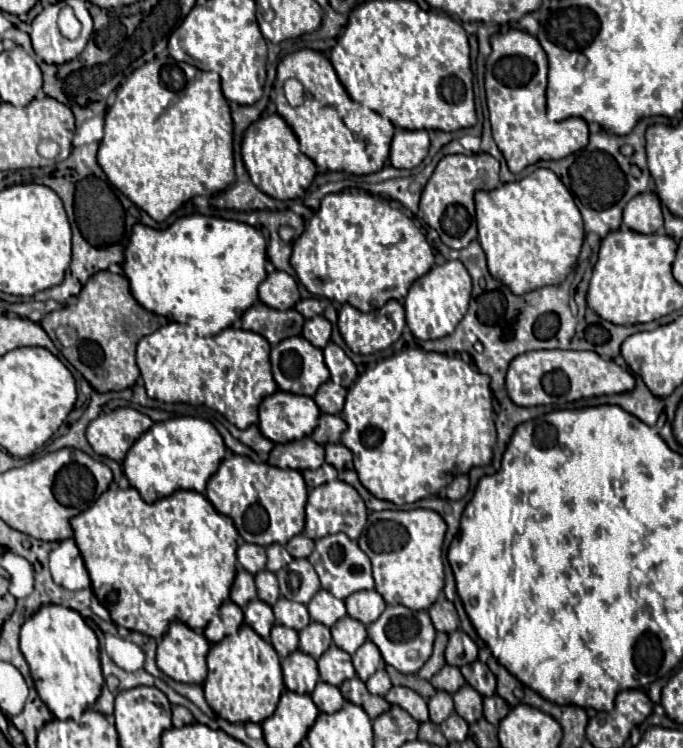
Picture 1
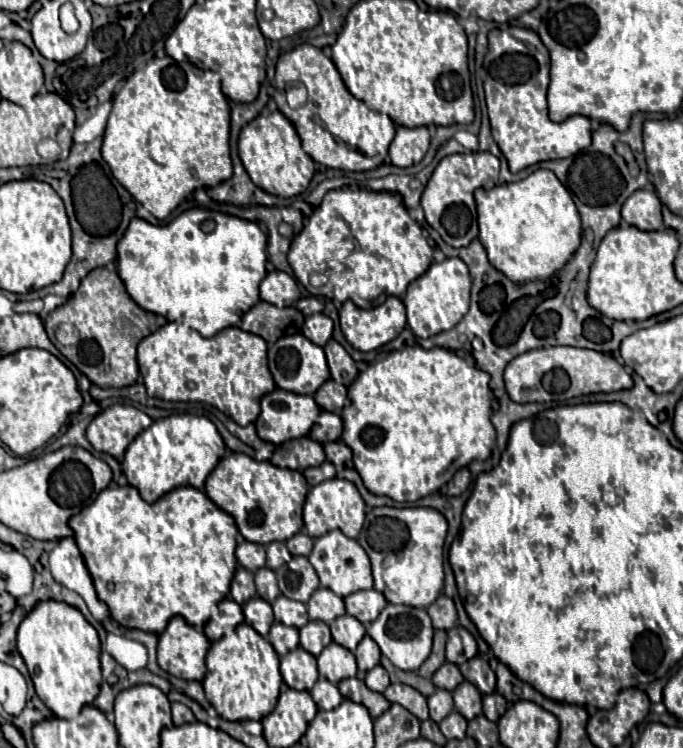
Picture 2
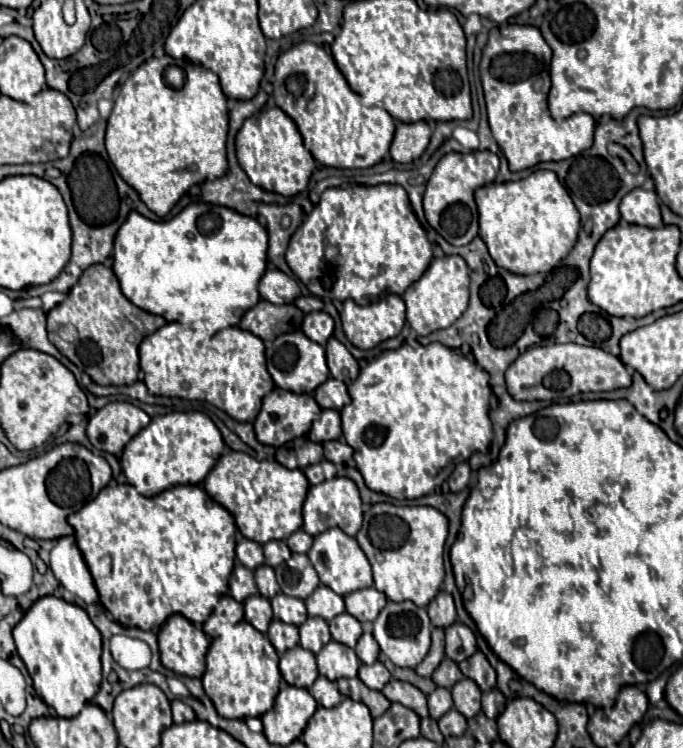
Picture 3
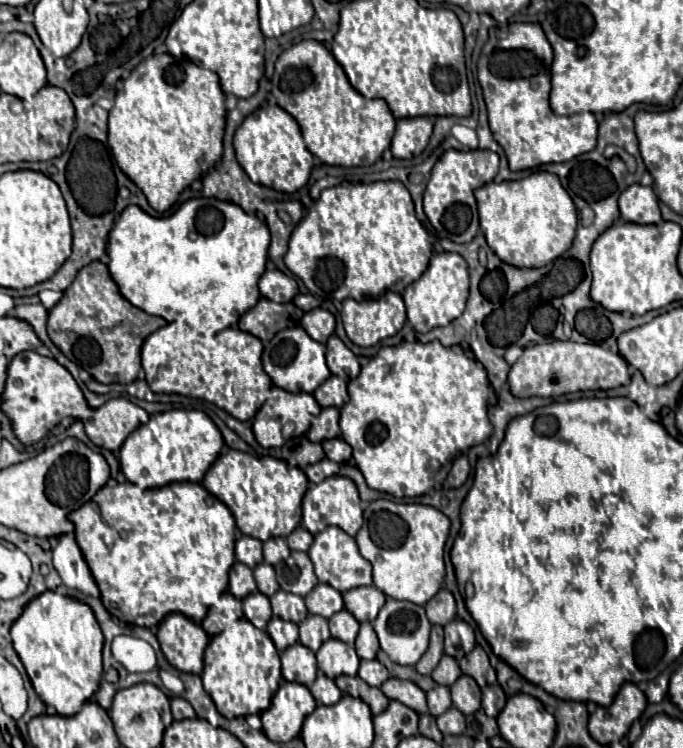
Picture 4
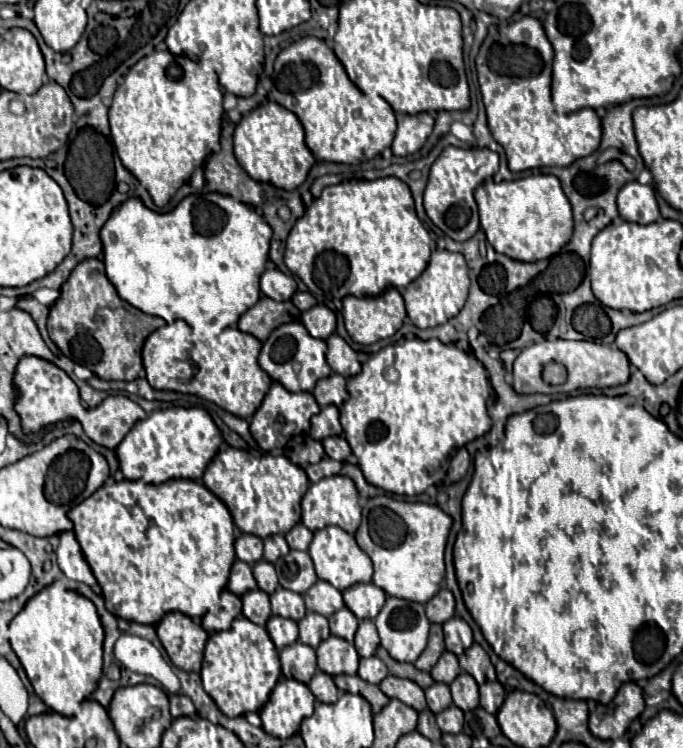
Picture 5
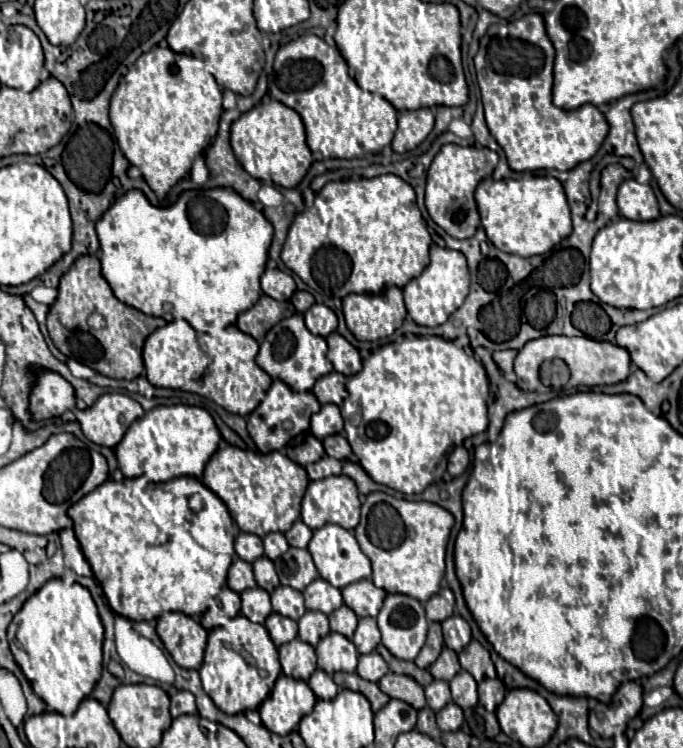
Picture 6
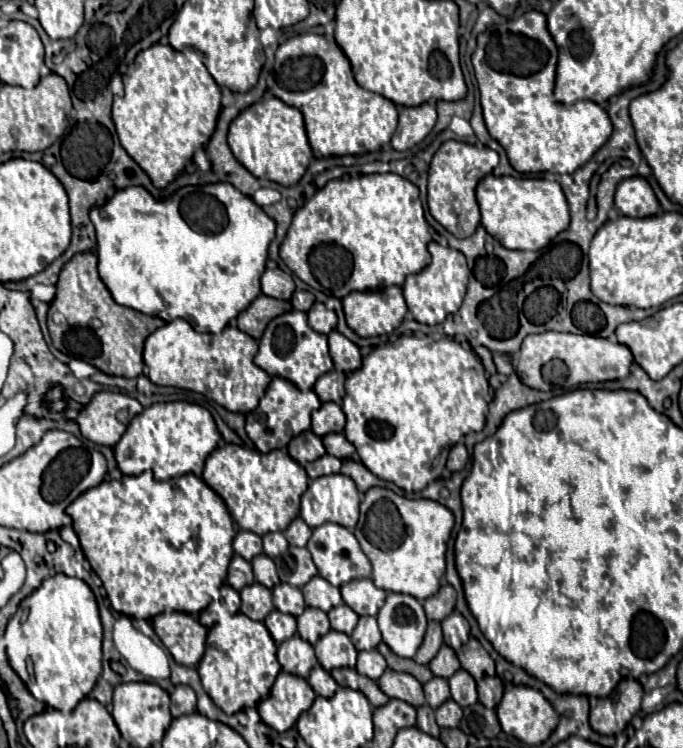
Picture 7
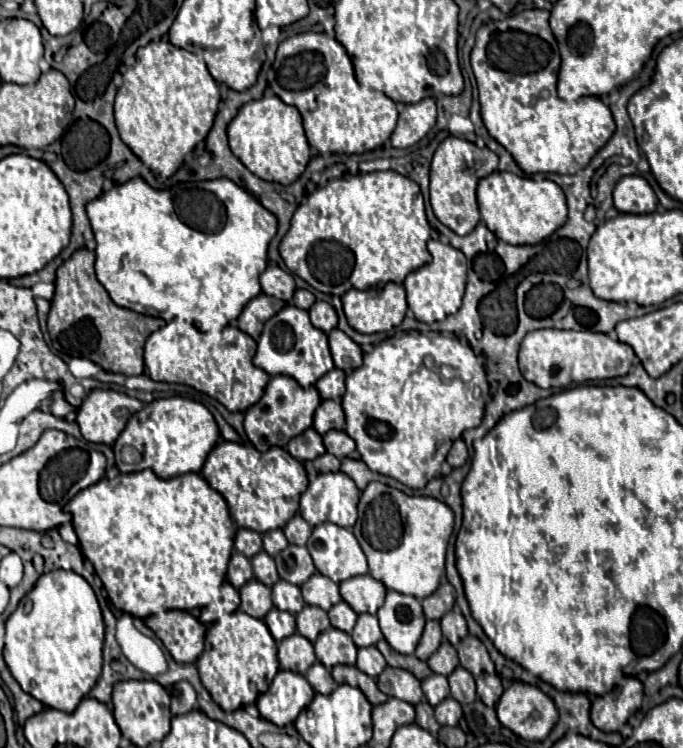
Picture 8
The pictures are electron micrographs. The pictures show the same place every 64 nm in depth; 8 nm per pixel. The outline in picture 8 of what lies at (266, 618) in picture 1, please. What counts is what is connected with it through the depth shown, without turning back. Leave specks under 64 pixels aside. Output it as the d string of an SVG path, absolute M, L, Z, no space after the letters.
M252 578L244 588L240 588L242 604L240 610L254 616L254 618L264 618L272 610L272 598L270 598L270 588L266 584L260 584L260 580Z

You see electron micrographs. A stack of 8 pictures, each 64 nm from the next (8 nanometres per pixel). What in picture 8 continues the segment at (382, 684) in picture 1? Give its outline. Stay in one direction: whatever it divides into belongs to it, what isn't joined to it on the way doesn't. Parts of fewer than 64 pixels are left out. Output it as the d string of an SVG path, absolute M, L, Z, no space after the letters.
M368 646L368 648L360 648L358 650L358 662L356 662L356 666L364 674L376 678L386 668L386 660L384 660L384 656L380 654L380 650L376 646Z

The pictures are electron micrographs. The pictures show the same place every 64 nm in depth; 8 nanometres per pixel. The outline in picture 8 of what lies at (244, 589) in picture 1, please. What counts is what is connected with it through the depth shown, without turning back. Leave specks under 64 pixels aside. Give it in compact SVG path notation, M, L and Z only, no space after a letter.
M234 552L228 562L228 582L234 588L240 588L242 584L246 584L252 578L254 578L254 572L252 572L250 560L246 556L240 556L240 552Z

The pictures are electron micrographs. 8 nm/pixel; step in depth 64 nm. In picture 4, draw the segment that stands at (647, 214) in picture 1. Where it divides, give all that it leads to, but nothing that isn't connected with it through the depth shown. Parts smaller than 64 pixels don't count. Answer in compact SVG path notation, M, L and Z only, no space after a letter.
M632 184L628 186L620 198L620 216L626 222L636 222L636 224L660 224L660 208L658 208L658 198L650 186L640 186Z

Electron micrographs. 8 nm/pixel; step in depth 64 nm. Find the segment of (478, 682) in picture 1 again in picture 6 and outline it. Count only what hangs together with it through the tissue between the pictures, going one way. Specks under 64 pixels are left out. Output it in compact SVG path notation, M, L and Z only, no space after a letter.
M472 640L472 644L468 644L468 648L464 648L458 654L458 660L461 668L470 672L476 678L476 682L480 682L484 678L496 678L496 669L492 664L492 658L478 640Z

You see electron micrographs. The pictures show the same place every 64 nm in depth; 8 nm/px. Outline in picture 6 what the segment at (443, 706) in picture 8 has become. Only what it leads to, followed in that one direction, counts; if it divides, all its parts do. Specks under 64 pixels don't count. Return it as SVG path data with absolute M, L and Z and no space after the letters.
M448 702L440 712L436 712L436 722L440 726L440 730L448 732L448 730L458 730L462 724L464 716L462 716L462 708L454 702Z

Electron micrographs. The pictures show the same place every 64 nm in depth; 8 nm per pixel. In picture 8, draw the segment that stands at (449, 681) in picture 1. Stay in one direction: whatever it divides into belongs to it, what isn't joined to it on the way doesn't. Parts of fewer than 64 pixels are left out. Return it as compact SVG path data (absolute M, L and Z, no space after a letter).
M442 640L440 648L428 658L428 666L432 668L432 672L448 676L448 674L458 666L458 654L456 654L456 648L454 648L448 640Z

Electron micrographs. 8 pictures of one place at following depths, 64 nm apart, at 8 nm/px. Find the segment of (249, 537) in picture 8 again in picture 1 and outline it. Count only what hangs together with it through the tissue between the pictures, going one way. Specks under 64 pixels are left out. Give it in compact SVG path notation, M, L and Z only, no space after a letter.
M242 544L238 548L238 562L244 570L248 570L250 574L256 574L260 570L264 570L266 564L266 552L262 546L258 544Z

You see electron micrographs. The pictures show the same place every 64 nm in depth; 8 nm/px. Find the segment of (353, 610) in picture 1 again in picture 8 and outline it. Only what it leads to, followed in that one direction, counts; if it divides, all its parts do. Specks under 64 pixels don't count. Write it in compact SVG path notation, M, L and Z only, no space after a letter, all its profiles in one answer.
M364 574L340 582L340 594L358 614L376 614L376 610L384 604L386 586L370 574Z

